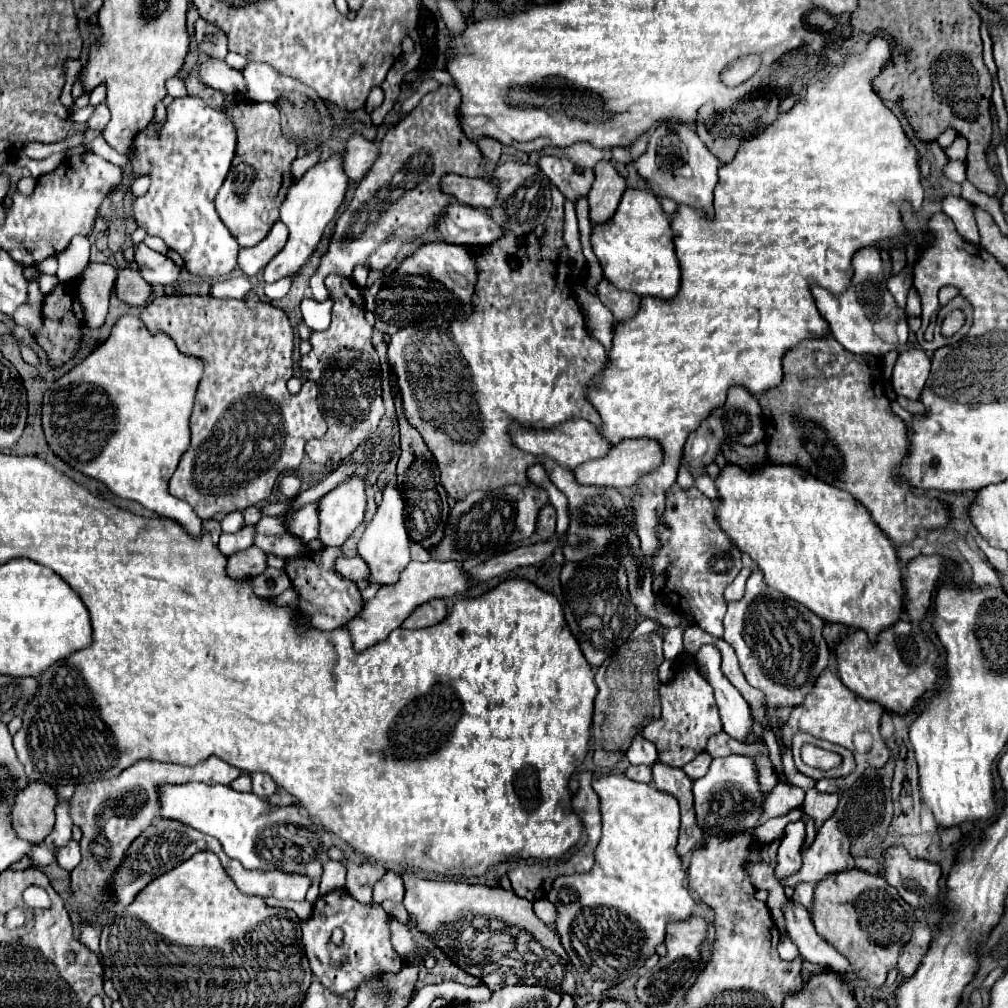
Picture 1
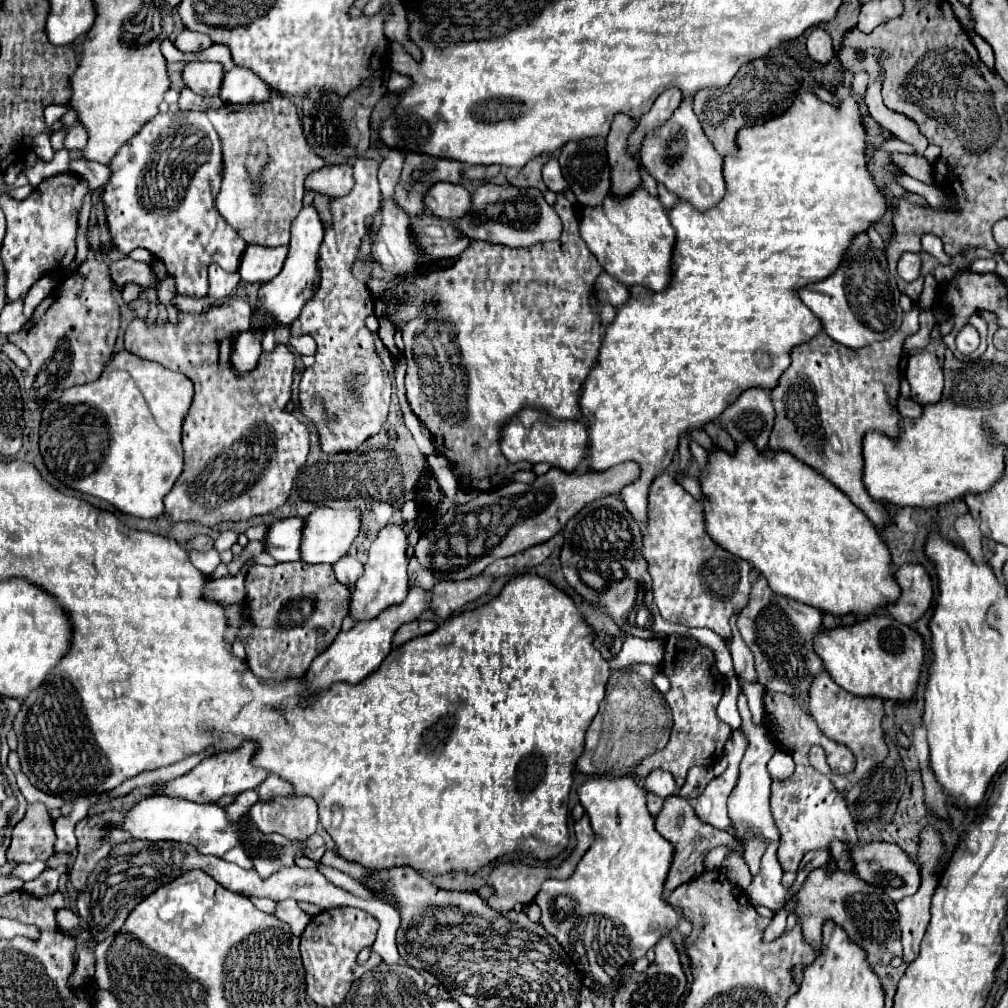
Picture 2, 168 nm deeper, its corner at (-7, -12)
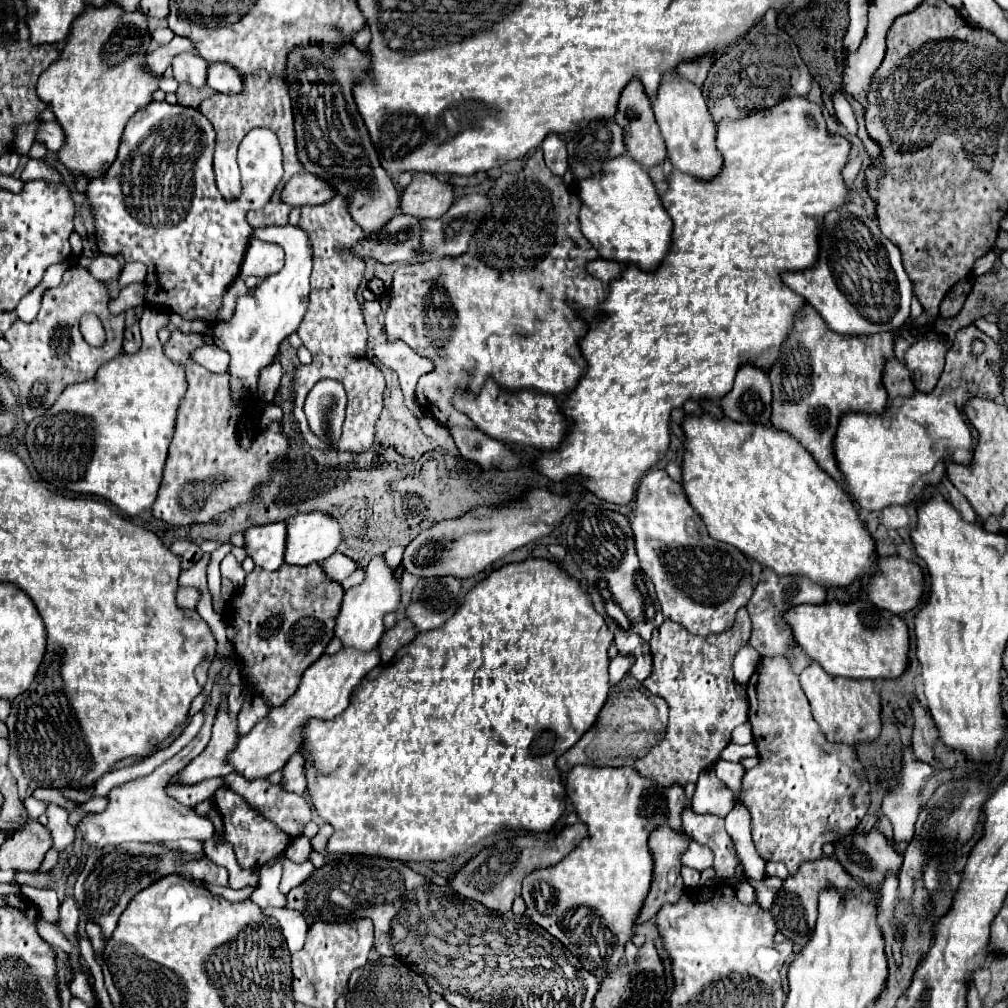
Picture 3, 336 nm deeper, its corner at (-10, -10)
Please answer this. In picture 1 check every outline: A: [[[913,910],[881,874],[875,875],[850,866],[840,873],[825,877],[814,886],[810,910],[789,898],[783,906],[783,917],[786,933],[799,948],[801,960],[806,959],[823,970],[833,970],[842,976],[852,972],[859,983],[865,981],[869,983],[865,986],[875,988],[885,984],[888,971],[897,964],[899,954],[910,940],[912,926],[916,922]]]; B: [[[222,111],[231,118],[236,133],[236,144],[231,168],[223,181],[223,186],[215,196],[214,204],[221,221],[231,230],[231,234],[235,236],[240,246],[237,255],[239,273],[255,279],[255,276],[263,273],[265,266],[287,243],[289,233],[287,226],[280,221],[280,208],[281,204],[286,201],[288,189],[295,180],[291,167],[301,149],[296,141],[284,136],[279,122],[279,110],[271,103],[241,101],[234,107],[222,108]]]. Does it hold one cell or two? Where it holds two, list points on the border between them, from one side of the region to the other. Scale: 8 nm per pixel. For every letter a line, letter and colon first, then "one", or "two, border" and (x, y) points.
A: two, border (810, 910), (810, 921), (815, 931), (846, 958), (849, 964), (849, 971)
B: two, border (279, 221), (277, 220), (266, 235), (256, 244), (240, 248)

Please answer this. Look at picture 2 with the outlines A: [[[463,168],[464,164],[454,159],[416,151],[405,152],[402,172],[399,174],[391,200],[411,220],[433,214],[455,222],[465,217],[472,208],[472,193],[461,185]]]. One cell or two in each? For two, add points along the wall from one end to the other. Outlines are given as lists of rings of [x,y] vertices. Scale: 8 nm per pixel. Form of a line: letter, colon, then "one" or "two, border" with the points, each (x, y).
A: two, border (460, 184), (449, 181), (437, 182), (428, 191), (423, 200), (423, 203), (431, 213)

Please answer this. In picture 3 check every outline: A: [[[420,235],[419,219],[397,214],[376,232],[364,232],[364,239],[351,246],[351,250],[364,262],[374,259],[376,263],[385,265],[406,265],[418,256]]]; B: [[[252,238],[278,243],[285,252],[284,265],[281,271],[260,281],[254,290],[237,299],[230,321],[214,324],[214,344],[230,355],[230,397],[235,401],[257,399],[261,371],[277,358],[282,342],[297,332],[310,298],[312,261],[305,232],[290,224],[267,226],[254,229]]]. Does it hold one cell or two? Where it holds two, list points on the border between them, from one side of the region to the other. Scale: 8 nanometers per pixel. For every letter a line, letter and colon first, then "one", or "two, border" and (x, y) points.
A: one
B: one

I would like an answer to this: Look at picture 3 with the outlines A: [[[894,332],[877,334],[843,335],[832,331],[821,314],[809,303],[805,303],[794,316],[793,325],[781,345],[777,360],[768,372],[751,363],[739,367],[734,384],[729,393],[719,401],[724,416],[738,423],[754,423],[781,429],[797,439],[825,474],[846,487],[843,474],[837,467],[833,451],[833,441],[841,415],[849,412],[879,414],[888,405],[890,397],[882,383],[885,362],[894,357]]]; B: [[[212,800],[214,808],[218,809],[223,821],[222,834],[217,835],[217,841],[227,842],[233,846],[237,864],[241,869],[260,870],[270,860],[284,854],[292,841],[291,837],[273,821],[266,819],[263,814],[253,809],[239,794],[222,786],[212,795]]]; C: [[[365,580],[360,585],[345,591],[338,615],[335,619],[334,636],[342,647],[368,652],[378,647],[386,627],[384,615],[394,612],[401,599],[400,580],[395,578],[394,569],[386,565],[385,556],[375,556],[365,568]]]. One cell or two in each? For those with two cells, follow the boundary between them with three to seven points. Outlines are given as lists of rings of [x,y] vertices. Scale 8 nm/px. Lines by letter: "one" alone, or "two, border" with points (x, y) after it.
A: two, border (768, 372), (767, 375), (771, 385), (770, 422), (772, 425)
B: one
C: one

